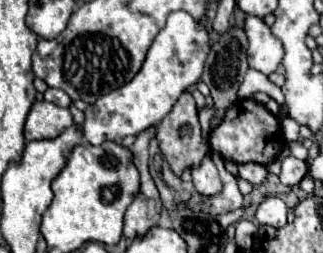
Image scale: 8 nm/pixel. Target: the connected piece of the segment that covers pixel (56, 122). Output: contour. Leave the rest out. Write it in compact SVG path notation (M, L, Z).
M35 102L25 122L25 140L45 140L57 138L63 130L73 126L73 116L67 108L59 108L51 102Z

